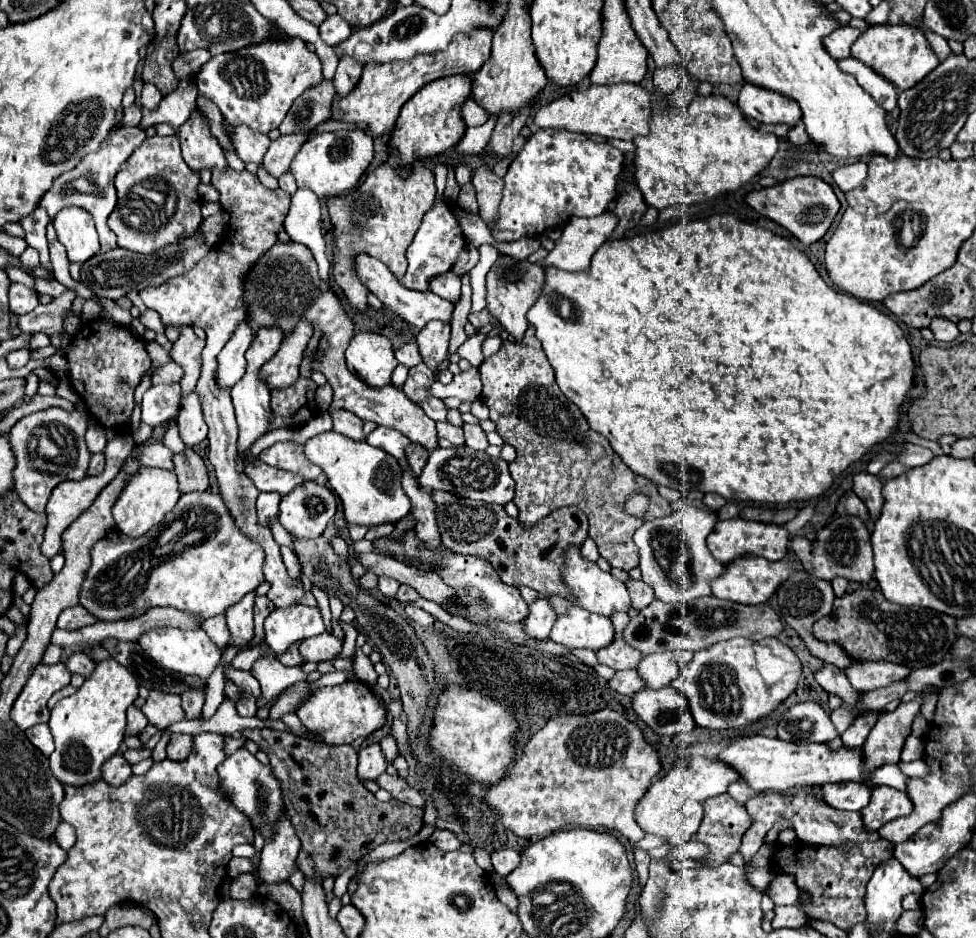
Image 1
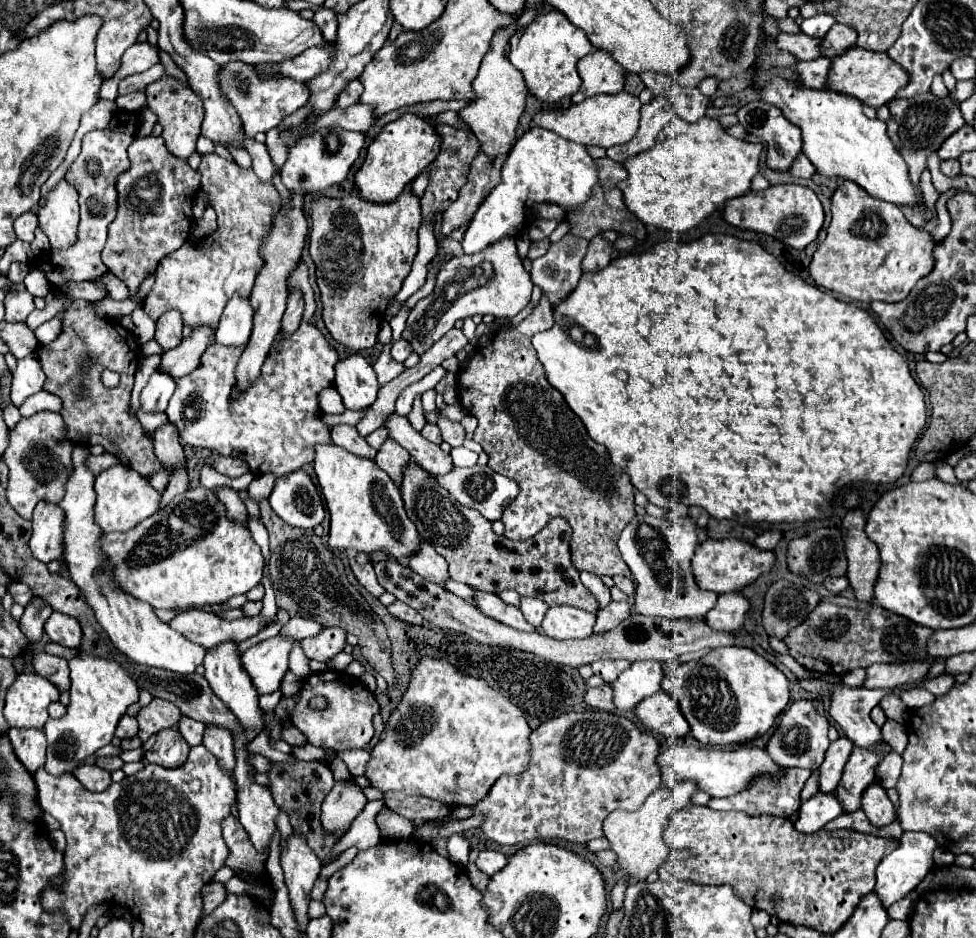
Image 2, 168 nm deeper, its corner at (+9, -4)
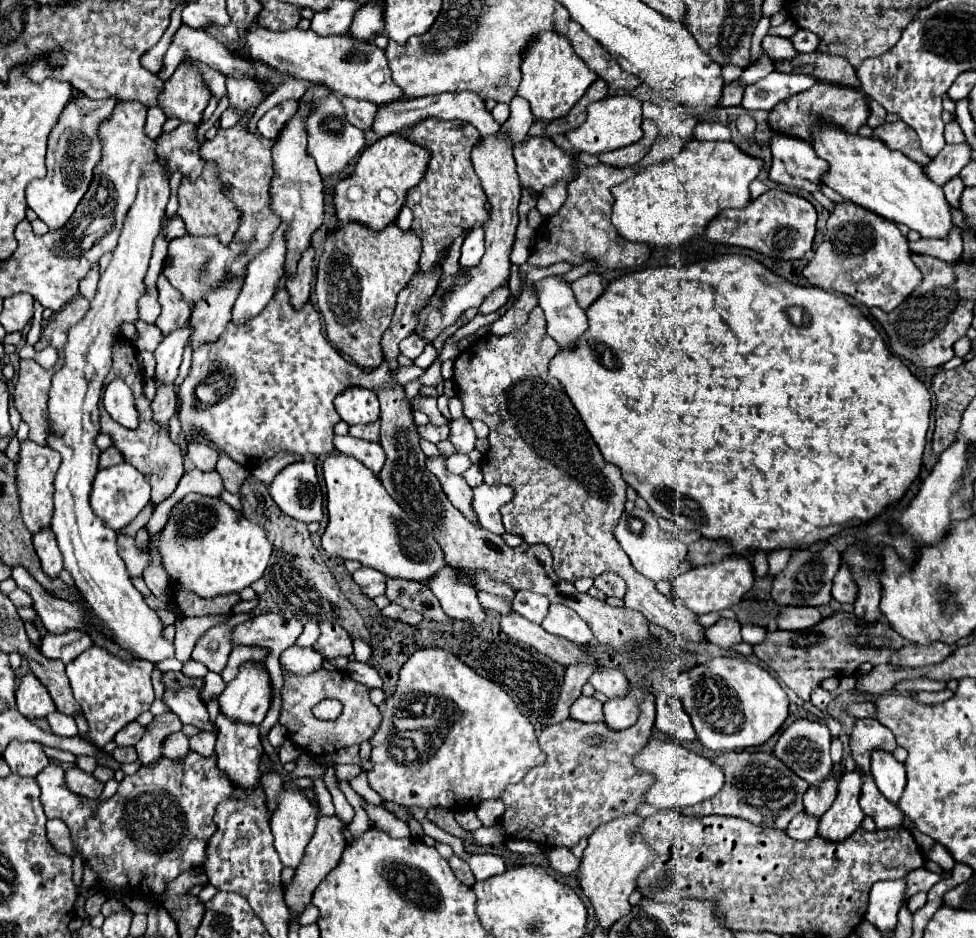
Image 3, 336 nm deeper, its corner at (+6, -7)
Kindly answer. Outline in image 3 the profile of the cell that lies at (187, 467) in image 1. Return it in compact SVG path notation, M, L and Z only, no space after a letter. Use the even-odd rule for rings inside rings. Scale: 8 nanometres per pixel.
M157 384L157 394L151 402L151 408L153 408L153 414L155 414L155 420L157 424L161 426L169 426L169 420L173 418L175 414L175 406L177 406L177 400L175 400L175 390L173 388L161 388Z

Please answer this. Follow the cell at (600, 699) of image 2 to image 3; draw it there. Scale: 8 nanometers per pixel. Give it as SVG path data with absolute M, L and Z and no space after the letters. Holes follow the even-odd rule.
M579 696L571 706L571 718L581 722L601 722L605 718L603 704L593 696Z

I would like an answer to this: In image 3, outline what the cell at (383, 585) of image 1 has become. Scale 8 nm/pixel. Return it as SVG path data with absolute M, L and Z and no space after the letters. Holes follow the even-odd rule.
M359 568L357 572L353 572L353 580L359 584L361 592L367 594L369 598L377 598L385 592L385 576L373 568Z

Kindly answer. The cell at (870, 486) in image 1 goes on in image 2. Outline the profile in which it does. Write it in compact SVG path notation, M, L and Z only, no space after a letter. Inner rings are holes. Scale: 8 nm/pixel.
M850 511L842 521L844 553L848 559L848 581L858 601L874 599L874 581L878 579L878 547L864 533L866 519L862 511Z

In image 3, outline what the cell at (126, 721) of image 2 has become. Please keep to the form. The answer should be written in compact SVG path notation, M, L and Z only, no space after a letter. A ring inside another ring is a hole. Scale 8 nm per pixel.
M129 722L125 728L121 728L121 730L117 732L115 742L117 742L117 746L135 746L135 744L141 740L143 732L145 732L145 728L143 728L141 724Z

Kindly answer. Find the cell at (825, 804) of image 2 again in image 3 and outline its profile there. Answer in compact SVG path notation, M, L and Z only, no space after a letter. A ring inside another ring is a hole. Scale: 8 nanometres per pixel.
M807 812L797 814L787 826L789 836L793 836L795 840L811 840L817 836L817 830L819 830L819 818L809 816Z

